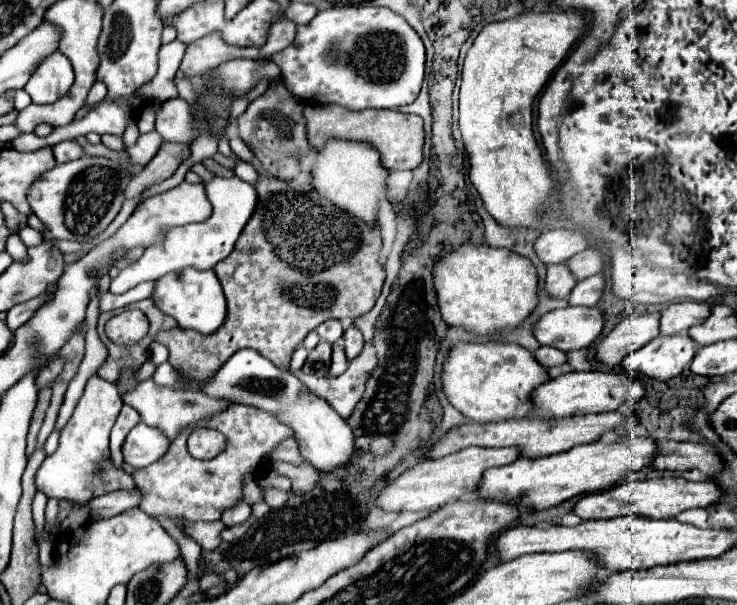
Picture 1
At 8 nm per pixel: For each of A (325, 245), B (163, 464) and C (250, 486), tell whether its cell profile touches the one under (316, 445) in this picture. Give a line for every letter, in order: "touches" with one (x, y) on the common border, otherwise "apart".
A: touches (241, 350)
B: touches (269, 412)
C: apart

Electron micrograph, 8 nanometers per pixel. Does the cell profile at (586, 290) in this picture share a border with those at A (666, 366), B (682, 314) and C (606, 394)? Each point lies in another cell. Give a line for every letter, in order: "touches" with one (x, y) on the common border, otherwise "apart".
A: apart
B: apart
C: apart

